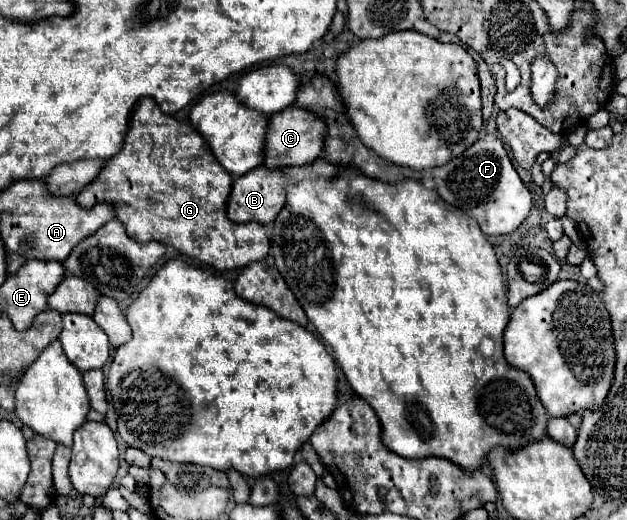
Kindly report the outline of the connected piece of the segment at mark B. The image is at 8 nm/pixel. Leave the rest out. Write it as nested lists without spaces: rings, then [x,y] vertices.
[[[317,159],[311,165],[305,167],[283,167],[283,169],[265,169],[265,167],[255,167],[249,173],[237,177],[233,181],[233,189],[227,201],[227,217],[233,223],[261,223],[261,225],[269,225],[277,213],[283,209],[285,205],[285,189],[287,185],[299,183],[303,179],[317,179],[317,177],[333,177],[337,173],[337,165],[325,161],[325,159]]]

